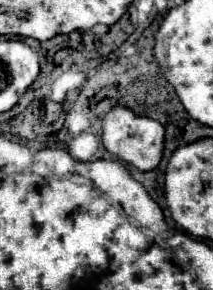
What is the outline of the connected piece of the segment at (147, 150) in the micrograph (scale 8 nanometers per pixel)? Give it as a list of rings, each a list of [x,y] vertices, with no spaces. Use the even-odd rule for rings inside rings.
[[[122,105],[108,109],[104,119],[102,119],[102,143],[104,143],[104,147],[112,155],[122,159],[124,163],[134,165],[138,171],[152,171],[160,165],[162,153],[164,153],[164,133],[166,131],[164,131],[162,123],[136,115],[134,111],[130,111],[128,107],[122,107]],[[130,145],[132,145],[132,153],[126,153]]]

